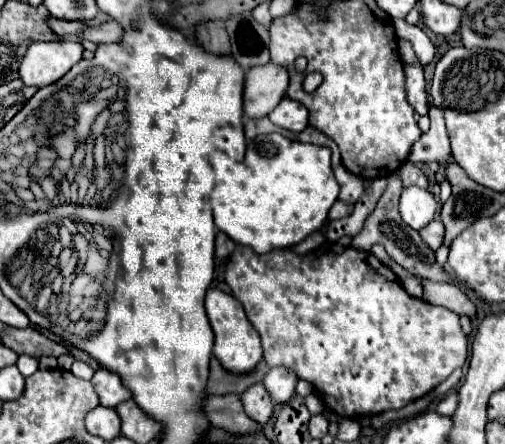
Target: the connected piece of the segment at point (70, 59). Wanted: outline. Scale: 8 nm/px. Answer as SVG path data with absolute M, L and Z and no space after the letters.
M78 41L32 43L18 67L18 75L26 85L46 87L64 77L82 59L82 53L84 47Z

